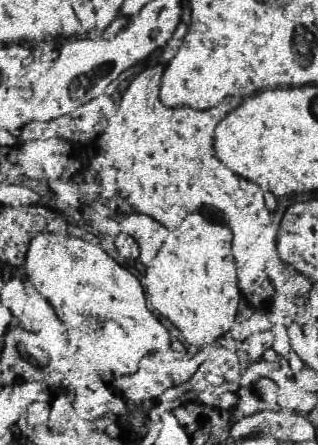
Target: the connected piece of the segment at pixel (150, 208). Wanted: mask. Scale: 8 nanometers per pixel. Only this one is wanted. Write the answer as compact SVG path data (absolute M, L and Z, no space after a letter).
M149 67L137 73L129 83L129 87L125 89L125 93L121 95L117 113L111 117L105 133L101 133L93 143L87 145L87 151L83 153L81 169L75 171L75 179L83 195L83 203L91 207L103 205L109 215L119 219L125 217L127 213L143 213L157 219L167 229L175 229L175 225L179 225L179 221L193 211L207 211L223 219L227 225L231 225L233 231L231 249L237 263L239 289L243 297L253 299L259 305L261 299L271 297L275 293L271 281L267 281L265 255L261 251L263 231L271 223L269 211L263 205L263 189L259 189L259 185L239 175L233 175L233 171L227 169L213 153L213 131L217 123L243 99L227 97L219 105L207 111L197 111L191 107L165 107L157 97L159 75L161 75L159 67Z

